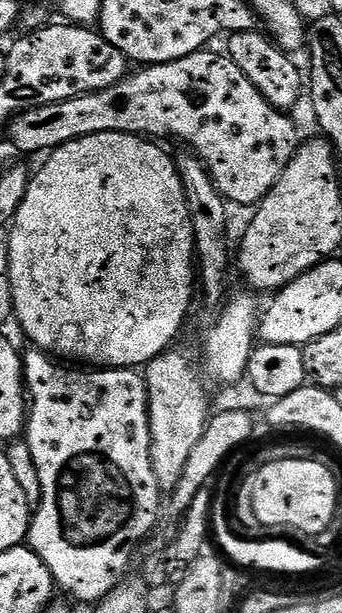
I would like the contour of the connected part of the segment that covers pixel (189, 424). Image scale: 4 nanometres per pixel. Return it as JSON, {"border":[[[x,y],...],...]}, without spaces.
{"border":[[[168,349],[146,364],[147,404],[151,422],[151,460],[153,473],[160,488],[170,493],[181,481],[185,461],[193,453],[193,445],[201,441],[201,433],[207,428],[207,421],[213,408],[207,400],[207,387],[195,376],[191,363],[176,349]]]}

